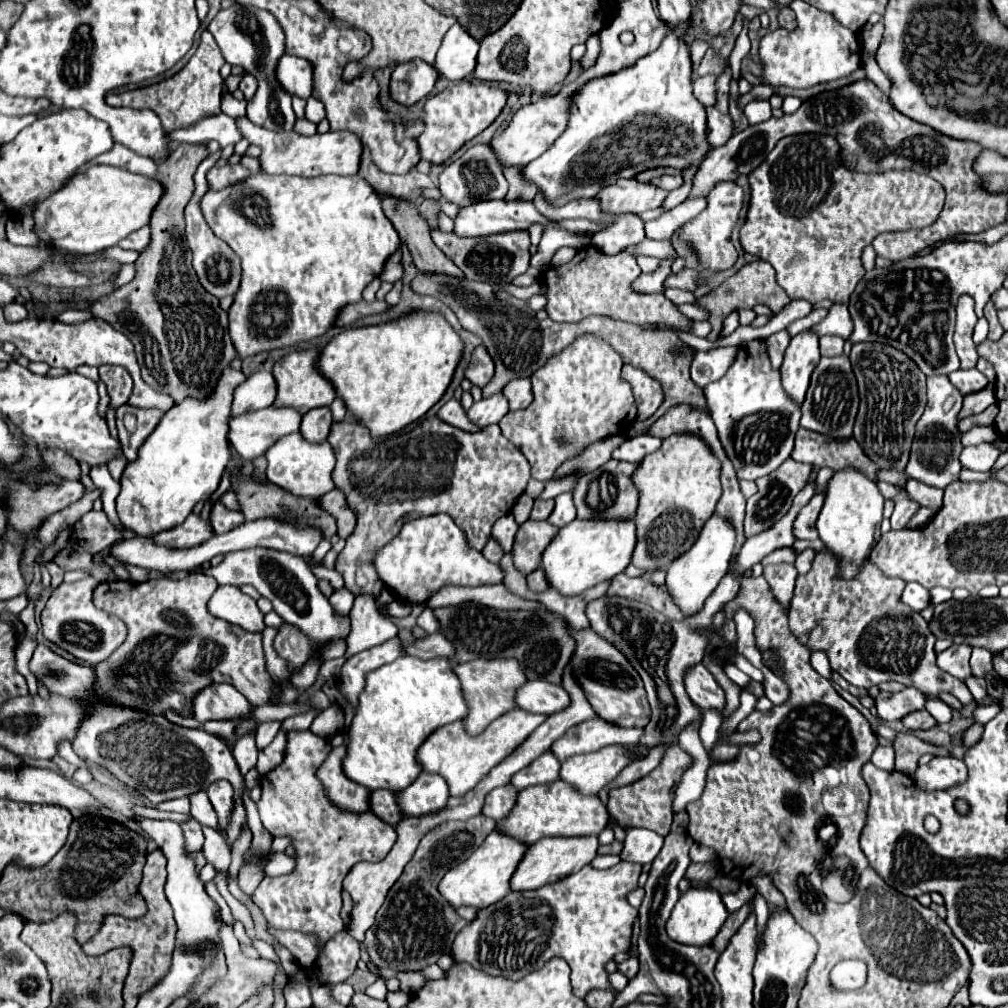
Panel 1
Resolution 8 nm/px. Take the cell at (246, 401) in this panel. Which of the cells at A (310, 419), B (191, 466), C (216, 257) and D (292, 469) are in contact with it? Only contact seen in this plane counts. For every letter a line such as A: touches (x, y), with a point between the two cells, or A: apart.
A: apart
B: touches (232, 395)
C: apart
D: apart

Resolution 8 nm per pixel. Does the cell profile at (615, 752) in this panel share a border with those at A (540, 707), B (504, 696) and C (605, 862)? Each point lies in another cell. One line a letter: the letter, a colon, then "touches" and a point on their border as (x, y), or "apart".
A: apart
B: apart
C: apart

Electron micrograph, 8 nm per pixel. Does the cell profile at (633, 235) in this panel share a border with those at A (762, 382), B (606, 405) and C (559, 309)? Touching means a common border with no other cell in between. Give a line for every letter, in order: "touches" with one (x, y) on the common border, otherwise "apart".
A: apart
B: apart
C: touches (607, 253)

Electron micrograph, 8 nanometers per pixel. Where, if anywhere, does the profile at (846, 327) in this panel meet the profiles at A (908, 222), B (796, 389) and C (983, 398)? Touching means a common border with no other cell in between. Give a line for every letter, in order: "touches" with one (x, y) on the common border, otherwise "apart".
A: touches (840, 303)
B: touches (816, 333)
C: apart

